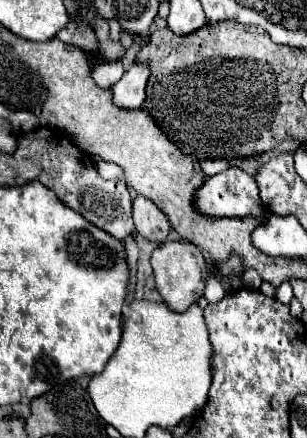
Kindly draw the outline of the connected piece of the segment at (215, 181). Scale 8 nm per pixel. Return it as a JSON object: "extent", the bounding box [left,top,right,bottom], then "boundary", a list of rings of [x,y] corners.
{"extent":[196,168,264,218],"boundary":[[[230,168],[222,174],[206,178],[204,186],[196,192],[196,208],[212,218],[224,218],[224,216],[260,216],[264,212],[262,200],[258,196],[258,186],[252,174],[240,170],[240,168]]]}

